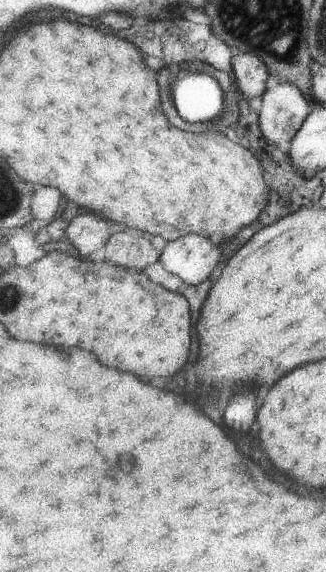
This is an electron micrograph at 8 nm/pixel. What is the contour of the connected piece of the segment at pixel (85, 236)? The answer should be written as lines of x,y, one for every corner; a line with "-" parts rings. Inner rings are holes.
95,212
80,214
67,228
66,240
70,241
82,257
105,248
112,239
110,222

